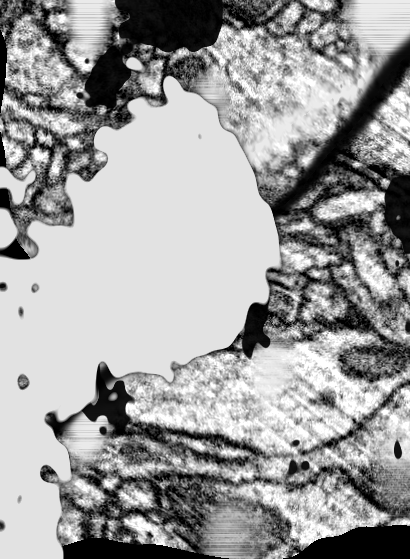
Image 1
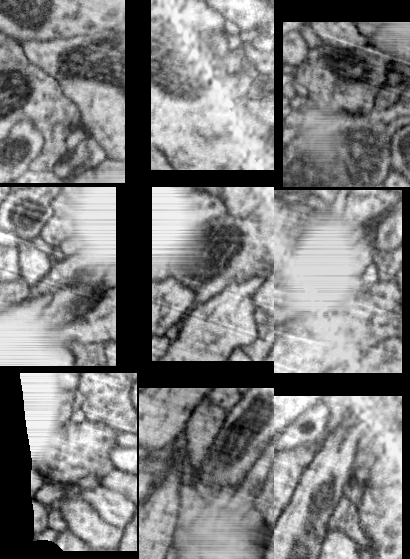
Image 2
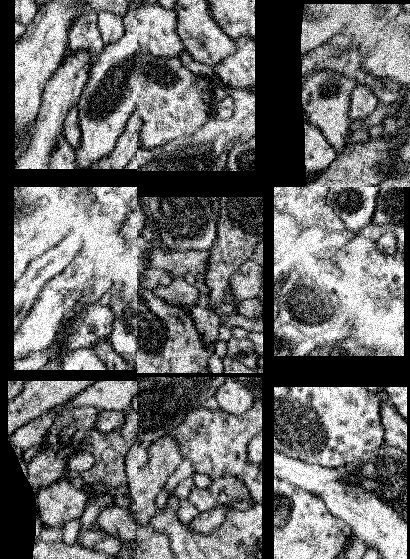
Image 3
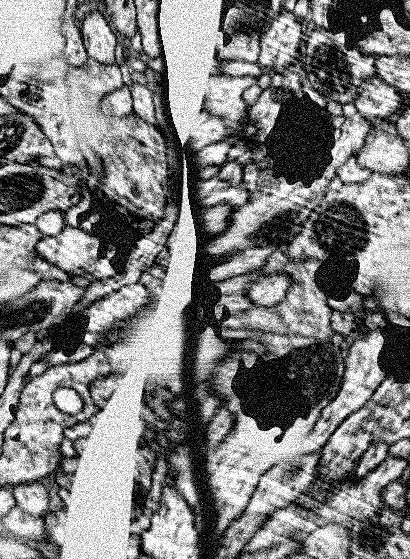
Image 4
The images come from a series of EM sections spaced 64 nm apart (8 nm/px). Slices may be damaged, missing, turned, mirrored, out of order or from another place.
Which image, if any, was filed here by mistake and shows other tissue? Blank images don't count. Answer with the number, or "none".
1

